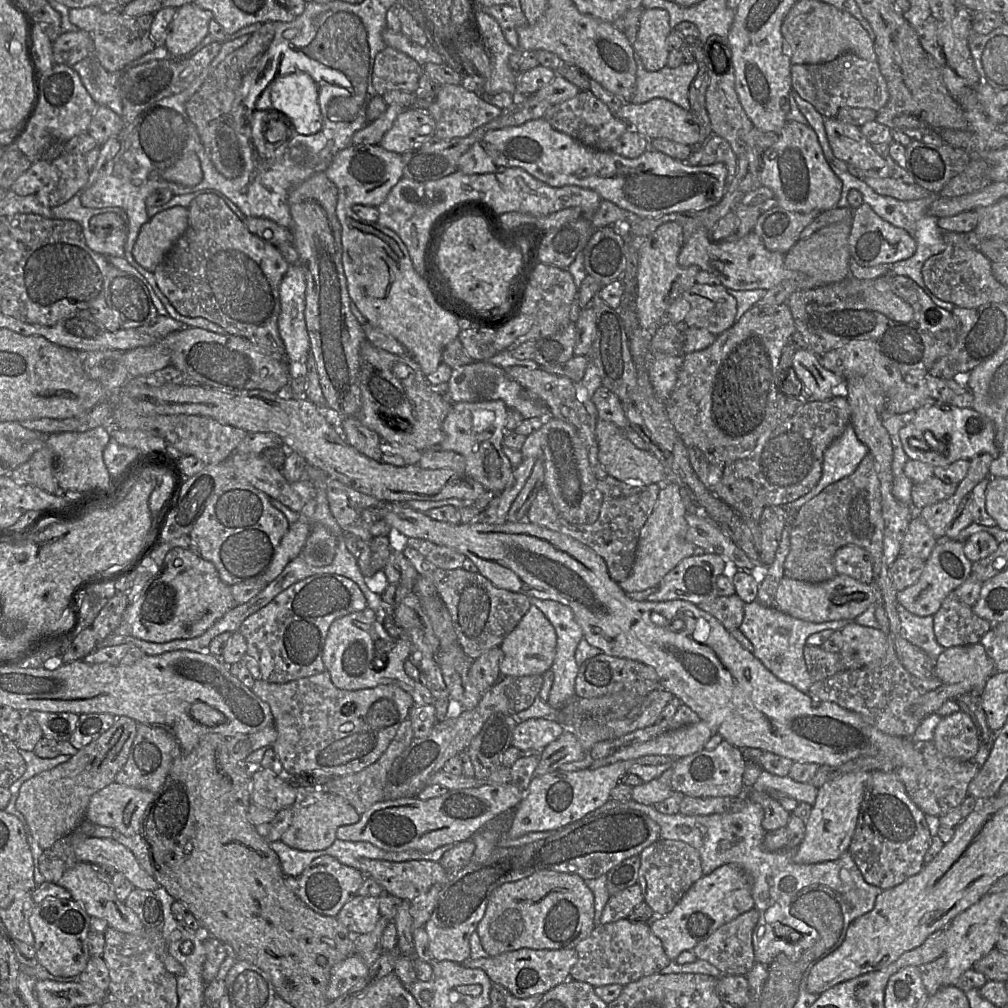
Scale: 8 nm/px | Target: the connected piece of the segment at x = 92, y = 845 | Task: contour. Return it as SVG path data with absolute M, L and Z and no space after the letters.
M87 837L76 845L74 852L79 862L122 873L135 888L153 891L160 886L142 869L133 853L112 837Z

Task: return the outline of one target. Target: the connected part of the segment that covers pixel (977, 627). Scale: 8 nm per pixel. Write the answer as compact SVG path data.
M954 592L934 614L935 637L945 649L978 643L992 627L992 623L976 615Z

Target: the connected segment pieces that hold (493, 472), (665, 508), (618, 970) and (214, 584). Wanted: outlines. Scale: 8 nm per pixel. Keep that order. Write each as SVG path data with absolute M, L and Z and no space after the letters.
M502 400L458 402L452 405L443 425L444 438L439 448L464 456L465 472L487 490L502 492L512 478L514 468L503 451L508 408Z
M671 482L661 489L654 509L641 529L633 570L625 580L618 583L626 593L656 588L668 572L675 568L683 559L694 555L697 547L686 539L688 530L686 516L688 512L688 507L681 494L681 487L677 483Z
M628 918L598 924L575 949L578 960L570 971L570 978L593 987L610 984L624 986L644 976L659 973L671 962L662 942L653 934L649 924L631 922Z
M178 547L168 552L160 571L127 607L123 620L131 626L132 636L148 642L166 643L202 635L235 606L231 586L221 580L214 564Z

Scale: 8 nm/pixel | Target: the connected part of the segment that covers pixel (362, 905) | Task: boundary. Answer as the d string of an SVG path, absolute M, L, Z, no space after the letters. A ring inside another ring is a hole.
M354 895L335 917L353 936L370 932L381 917L378 902L378 897Z

